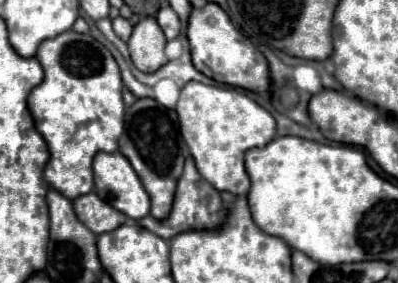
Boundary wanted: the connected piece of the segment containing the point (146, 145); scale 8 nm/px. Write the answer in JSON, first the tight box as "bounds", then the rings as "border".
{"bounds":[119,99,185,219],"border":[[[137,99],[125,113],[125,133],[119,139],[119,151],[129,159],[151,197],[151,217],[167,219],[185,161],[179,147],[179,123],[175,111],[161,107],[153,99]]]}

